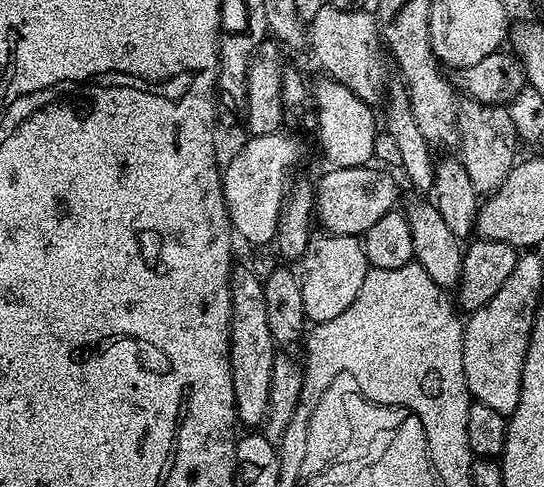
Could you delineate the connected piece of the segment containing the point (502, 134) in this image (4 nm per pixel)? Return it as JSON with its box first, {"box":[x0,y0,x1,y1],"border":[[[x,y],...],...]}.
{"box":[455,98,517,193],"border":[[[460,98],[457,103],[455,128],[459,130],[457,155],[465,173],[469,173],[469,181],[473,181],[473,185],[481,193],[494,191],[501,185],[501,181],[505,181],[517,159],[517,136],[513,121],[509,121],[506,106],[487,106],[479,100]]]}

